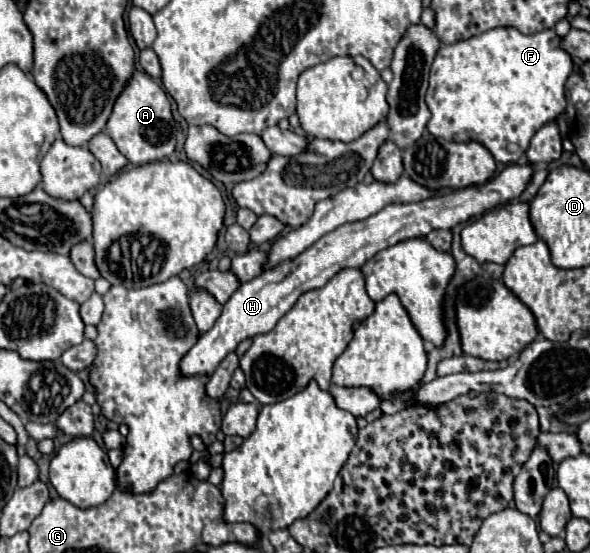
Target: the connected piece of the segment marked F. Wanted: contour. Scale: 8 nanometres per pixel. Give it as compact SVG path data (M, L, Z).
M493 28L457 44L441 44L427 88L427 106L431 110L427 130L453 142L481 142L497 162L513 164L527 152L531 136L565 110L565 82L571 70L573 60L561 48L561 38L555 30L521 34L515 28Z

